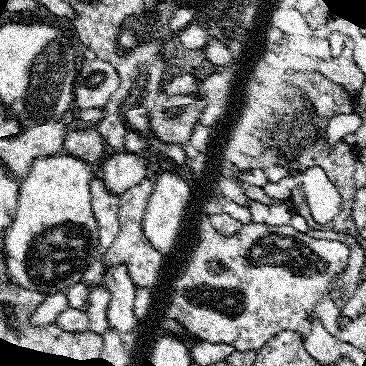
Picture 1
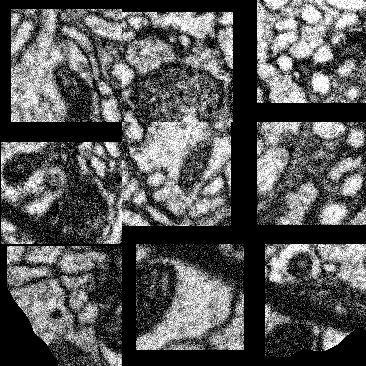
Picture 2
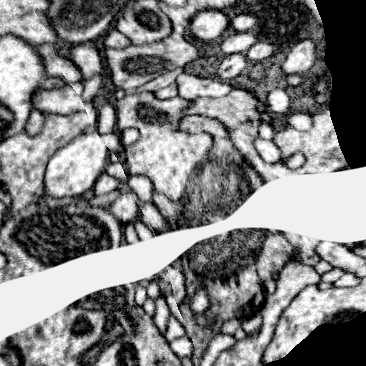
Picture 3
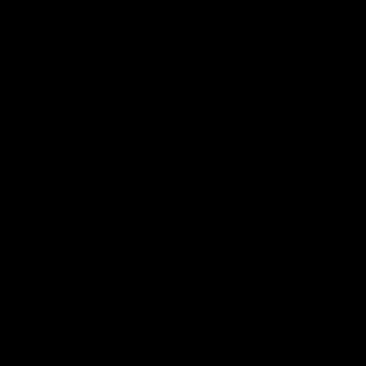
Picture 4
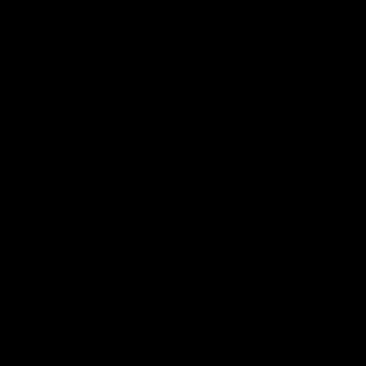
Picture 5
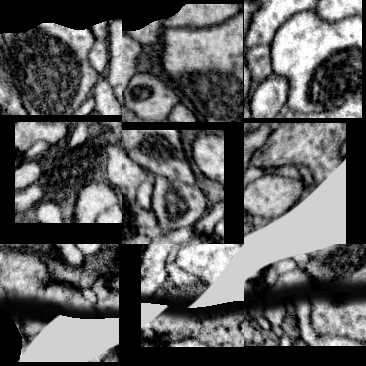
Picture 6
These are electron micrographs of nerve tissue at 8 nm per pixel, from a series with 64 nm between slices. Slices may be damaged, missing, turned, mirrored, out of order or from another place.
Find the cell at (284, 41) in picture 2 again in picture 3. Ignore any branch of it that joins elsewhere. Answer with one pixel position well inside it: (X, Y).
(270, 153)

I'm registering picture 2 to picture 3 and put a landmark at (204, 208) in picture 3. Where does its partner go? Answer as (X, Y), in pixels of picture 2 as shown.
(172, 114)

